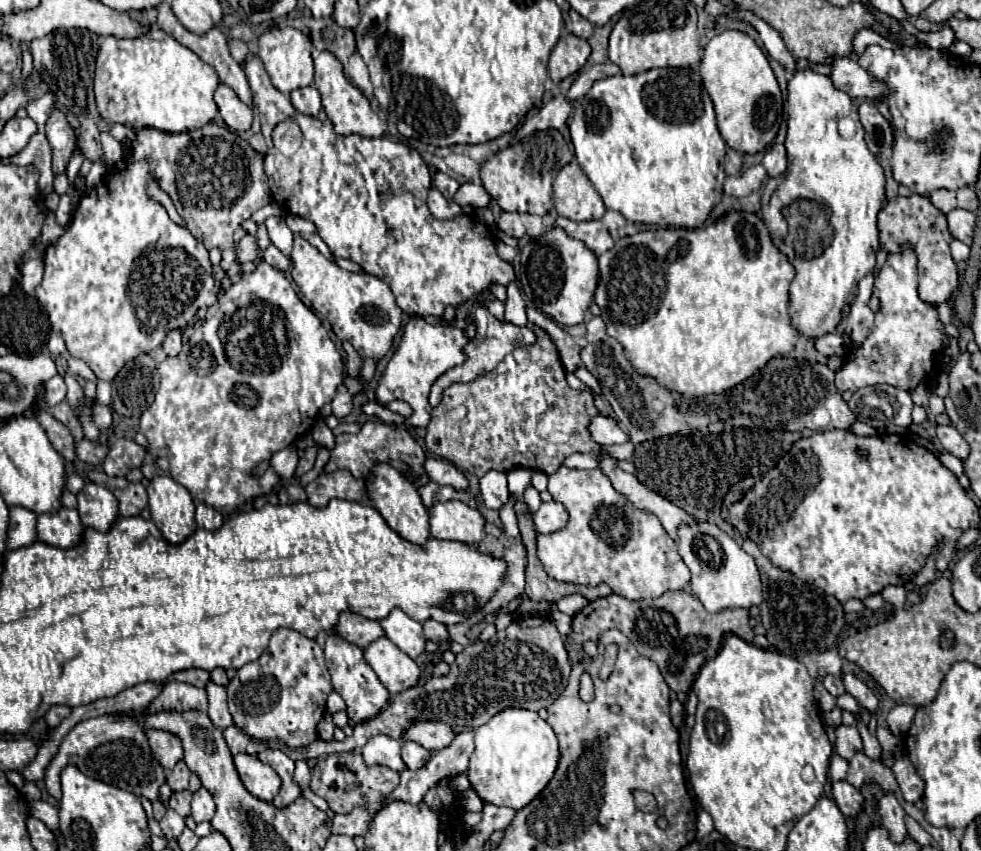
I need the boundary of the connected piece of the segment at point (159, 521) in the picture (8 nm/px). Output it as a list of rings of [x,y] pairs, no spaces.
[[[158,475],[148,485],[148,507],[152,521],[164,541],[178,545],[196,531],[194,501],[190,493],[168,475]]]

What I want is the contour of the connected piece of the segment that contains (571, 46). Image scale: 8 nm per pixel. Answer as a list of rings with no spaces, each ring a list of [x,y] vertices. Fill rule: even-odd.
[[[564,33],[556,47],[550,53],[548,73],[554,83],[560,83],[568,75],[574,75],[584,67],[590,55],[590,45],[586,39],[580,39],[572,33]]]

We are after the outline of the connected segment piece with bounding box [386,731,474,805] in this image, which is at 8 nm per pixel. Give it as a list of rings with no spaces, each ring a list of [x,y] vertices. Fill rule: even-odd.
[[[464,731],[458,733],[452,741],[450,747],[442,749],[442,751],[434,751],[432,759],[422,765],[416,771],[406,769],[400,777],[400,785],[398,789],[386,799],[386,803],[394,801],[394,799],[402,799],[402,801],[410,801],[410,803],[420,803],[422,797],[426,795],[426,791],[430,787],[434,787],[442,777],[454,777],[454,775],[462,775],[468,769],[468,759],[474,751],[474,733],[472,731]]]

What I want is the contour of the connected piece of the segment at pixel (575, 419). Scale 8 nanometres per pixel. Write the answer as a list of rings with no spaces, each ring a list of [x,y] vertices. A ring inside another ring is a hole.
[[[532,323],[528,327],[538,335],[534,345],[518,347],[490,373],[446,389],[426,427],[426,447],[432,455],[476,477],[490,469],[506,473],[516,467],[552,475],[568,455],[600,449],[586,433],[586,421],[598,413],[592,393],[568,387],[552,339],[544,329]]]

